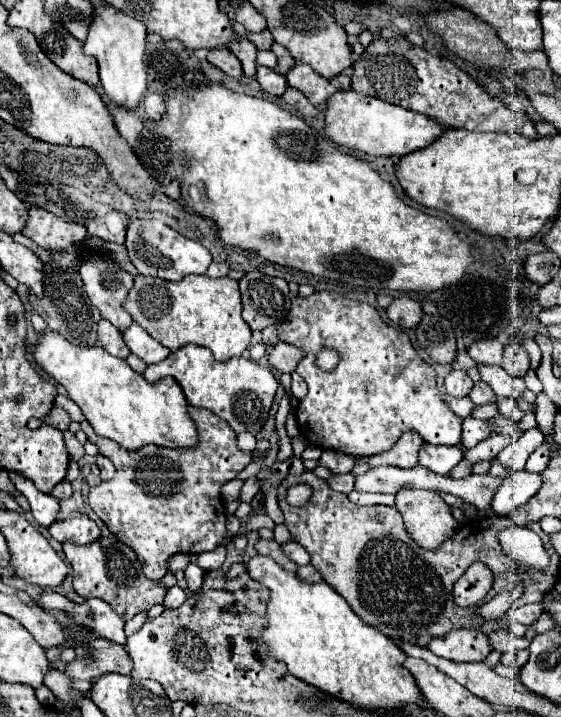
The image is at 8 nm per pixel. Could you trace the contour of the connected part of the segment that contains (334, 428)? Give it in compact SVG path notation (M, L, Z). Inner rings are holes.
M314 292L308 298L294 298L286 322L278 330L278 338L300 348L304 358L298 362L298 374L308 384L308 394L296 408L296 420L308 444L320 450L340 450L350 456L374 456L390 450L402 432L416 432L426 444L458 446L462 436L462 418L434 396L434 370L420 360L412 348L410 338L386 324L376 308L364 302L348 300L336 292ZM320 348L334 348L340 354L340 364L332 372L316 368L316 352Z

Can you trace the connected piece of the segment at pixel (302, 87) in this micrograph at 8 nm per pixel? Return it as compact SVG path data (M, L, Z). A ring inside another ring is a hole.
M296 64L288 74L286 74L286 80L288 80L288 86L292 88L298 88L300 92L306 94L306 98L310 100L310 104L322 108L326 106L328 98L338 92L338 88L334 86L332 80L316 74L310 66L306 64Z

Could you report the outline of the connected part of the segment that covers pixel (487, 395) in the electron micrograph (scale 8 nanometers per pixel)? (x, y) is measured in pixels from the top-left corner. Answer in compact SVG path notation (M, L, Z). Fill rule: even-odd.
M484 380L474 382L474 388L470 390L468 396L472 398L474 404L490 404L490 402L494 402L494 392Z

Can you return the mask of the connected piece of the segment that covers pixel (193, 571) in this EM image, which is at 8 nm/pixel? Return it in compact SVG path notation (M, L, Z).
M188 564L188 568L184 570L186 574L186 582L188 582L188 588L192 592L198 592L198 588L202 586L202 580L204 580L204 570L196 564Z

